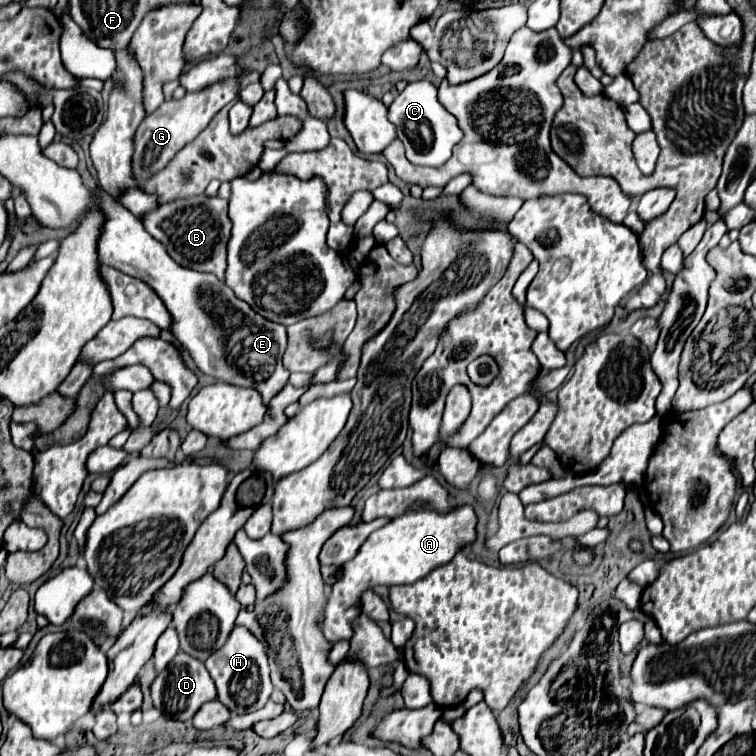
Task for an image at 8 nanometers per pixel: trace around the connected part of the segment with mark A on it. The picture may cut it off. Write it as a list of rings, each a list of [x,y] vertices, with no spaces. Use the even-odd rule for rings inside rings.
[[[470,505],[458,507],[448,515],[436,511],[414,511],[392,519],[388,525],[376,529],[368,535],[364,545],[358,549],[356,557],[342,565],[342,577],[330,585],[328,605],[324,611],[322,633],[328,643],[352,641],[352,623],[360,615],[360,597],[364,591],[376,585],[412,585],[426,577],[438,565],[448,563],[456,551],[476,537],[476,515]]]

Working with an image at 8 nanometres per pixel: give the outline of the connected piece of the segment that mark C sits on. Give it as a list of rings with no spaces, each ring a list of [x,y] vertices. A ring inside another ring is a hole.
[[[426,79],[408,83],[406,89],[398,93],[398,97],[392,101],[388,109],[388,121],[396,125],[396,135],[404,144],[406,157],[415,165],[428,167],[444,165],[452,155],[452,147],[462,139],[462,131],[456,123],[456,117],[450,115],[438,103],[436,87]],[[412,141],[424,141],[424,150],[416,149]]]

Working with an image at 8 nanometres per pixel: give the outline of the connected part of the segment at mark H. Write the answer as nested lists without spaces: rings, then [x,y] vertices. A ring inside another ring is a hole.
[[[236,625],[232,633],[228,635],[228,641],[220,647],[220,651],[212,653],[206,661],[206,669],[212,673],[212,679],[218,689],[218,699],[232,711],[232,713],[248,713],[262,709],[272,693],[272,681],[270,681],[270,669],[268,669],[268,655],[264,653],[264,647],[256,637]]]

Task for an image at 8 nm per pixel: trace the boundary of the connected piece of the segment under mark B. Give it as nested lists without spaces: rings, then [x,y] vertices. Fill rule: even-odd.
[[[206,195],[190,197],[184,201],[172,201],[148,213],[148,217],[144,217],[144,227],[154,239],[158,239],[166,247],[168,255],[172,255],[174,261],[180,263],[182,267],[194,271],[208,271],[214,273],[218,279],[224,279],[226,243],[230,239],[230,227],[232,227],[224,203],[226,201],[218,197],[206,197]]]

